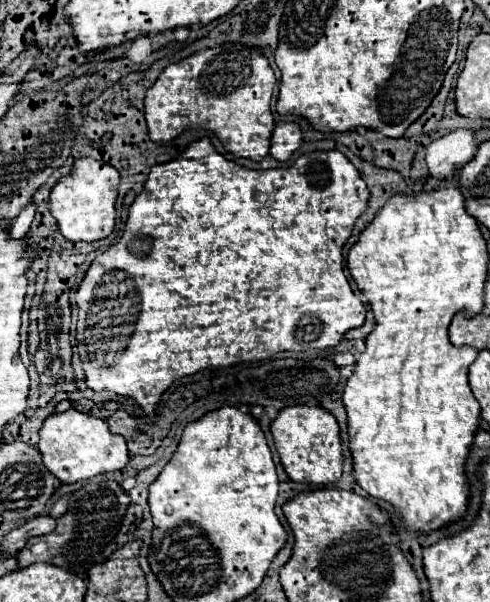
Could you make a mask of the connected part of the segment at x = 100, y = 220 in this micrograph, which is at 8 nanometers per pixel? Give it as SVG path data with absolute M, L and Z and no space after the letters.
M76 159L70 175L62 177L50 195L50 211L58 221L60 233L68 241L98 241L114 229L114 203L118 195L118 171L96 159Z

